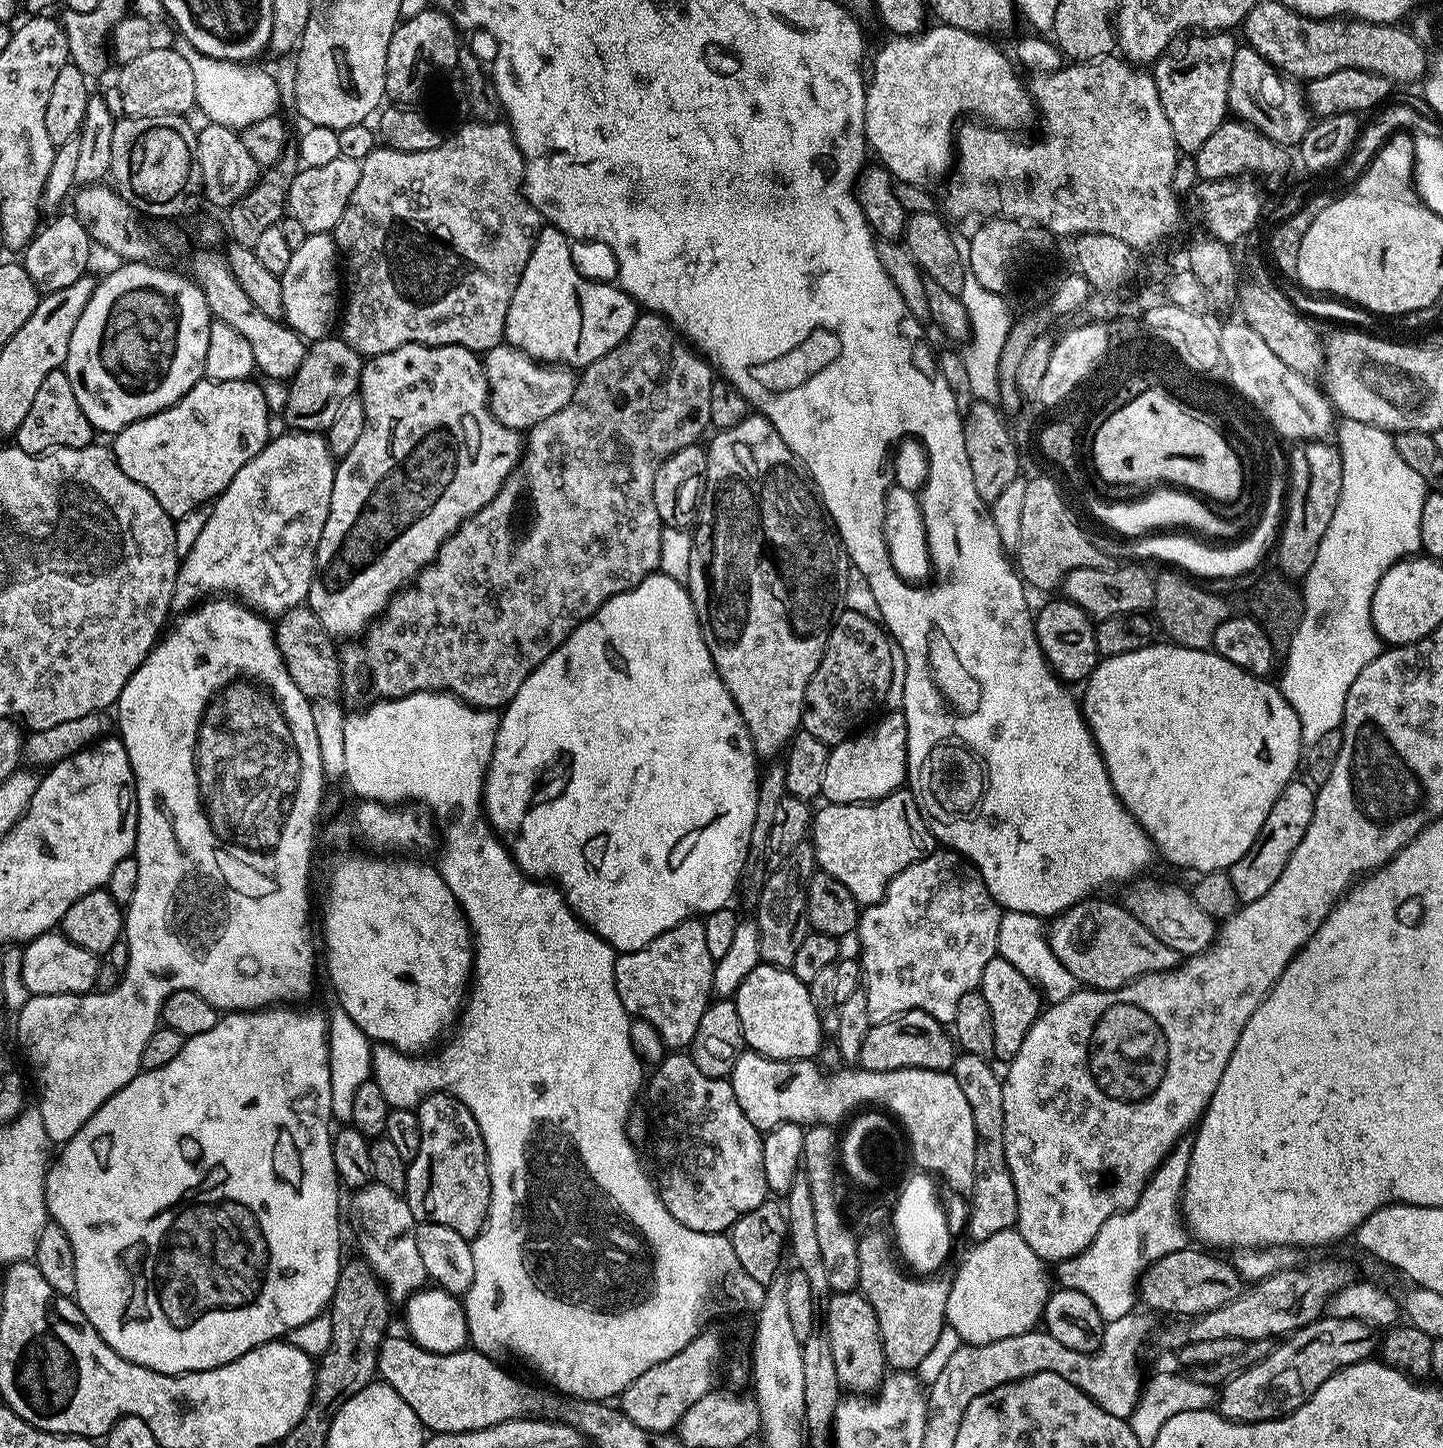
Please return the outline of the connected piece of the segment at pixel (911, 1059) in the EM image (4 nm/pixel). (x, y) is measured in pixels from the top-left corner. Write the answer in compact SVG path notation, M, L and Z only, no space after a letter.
M910 1010L895 1016L893 1020L883 1020L880 1024L873 1024L862 1042L858 1064L866 1070L921 1068L947 1072L951 1069L957 1055L957 1045L945 1025L922 1010Z

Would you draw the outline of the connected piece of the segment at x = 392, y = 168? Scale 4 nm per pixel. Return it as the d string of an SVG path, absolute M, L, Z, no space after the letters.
M465 122L456 129L457 132L452 137L448 136L436 149L426 150L424 153L403 153L402 150L376 146L369 156L360 161L358 186L342 218L336 223L334 239L342 257L343 271L346 273L346 303L342 308L342 323L338 332L361 357L386 354L407 344L457 344L477 354L483 354L504 340L510 298L514 298L514 290L518 290L522 270L526 270L526 262L530 262L530 254L536 245L536 235L542 227L542 217L524 195L524 155L516 145L516 136L511 127L504 122Z

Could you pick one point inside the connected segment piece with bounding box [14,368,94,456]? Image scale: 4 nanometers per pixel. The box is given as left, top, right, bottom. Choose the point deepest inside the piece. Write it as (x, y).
(55, 421)

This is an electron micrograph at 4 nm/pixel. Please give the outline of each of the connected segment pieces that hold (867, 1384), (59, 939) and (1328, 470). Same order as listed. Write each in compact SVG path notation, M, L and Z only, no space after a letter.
M838 1292L827 1297L830 1350L834 1353L834 1367L838 1370L841 1389L852 1394L872 1394L884 1382L886 1365L884 1347L878 1330L878 1318L866 1302L866 1298L855 1292Z
M59 930L44 932L23 945L22 978L26 990L33 996L57 996L74 994L82 996L96 986L96 975L101 966L97 953L74 946Z
M1323 439L1305 440L1297 443L1295 447L1293 447L1296 449L1294 449L1292 452L1292 464L1290 460L1290 475L1286 480L1286 507L1283 509L1282 513L1282 527L1278 532L1278 542L1280 538L1280 545L1278 545L1276 548L1276 560L1278 563L1280 563L1280 565L1278 565L1279 571L1289 578L1303 578L1308 575L1310 566L1314 566L1314 558L1318 558L1318 546L1322 546L1322 538L1326 534L1326 526L1330 526L1330 518L1334 518L1334 506L1338 506L1338 494L1342 490L1342 458L1340 457L1340 449L1335 443L1324 443L1328 442L1325 442Z

